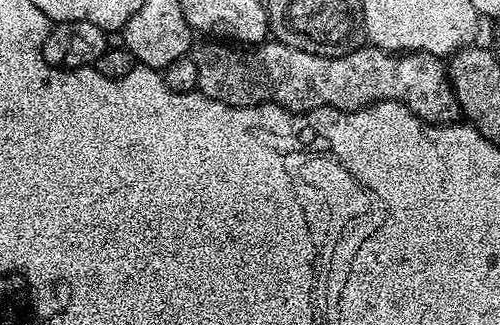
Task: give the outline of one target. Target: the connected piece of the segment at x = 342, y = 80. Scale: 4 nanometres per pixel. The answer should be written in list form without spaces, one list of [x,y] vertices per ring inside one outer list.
[[[201,40],[192,47],[191,57],[195,68],[199,68],[197,90],[211,100],[219,100],[232,106],[258,106],[270,102],[295,114],[306,114],[309,110],[324,106],[358,110],[364,106],[374,106],[377,102],[402,102],[423,121],[446,124],[458,121],[461,114],[453,86],[449,82],[446,63],[431,54],[389,53],[374,48],[362,48],[350,50],[343,56],[328,58],[291,48],[276,40],[266,40],[256,46],[230,44],[224,40]]]

